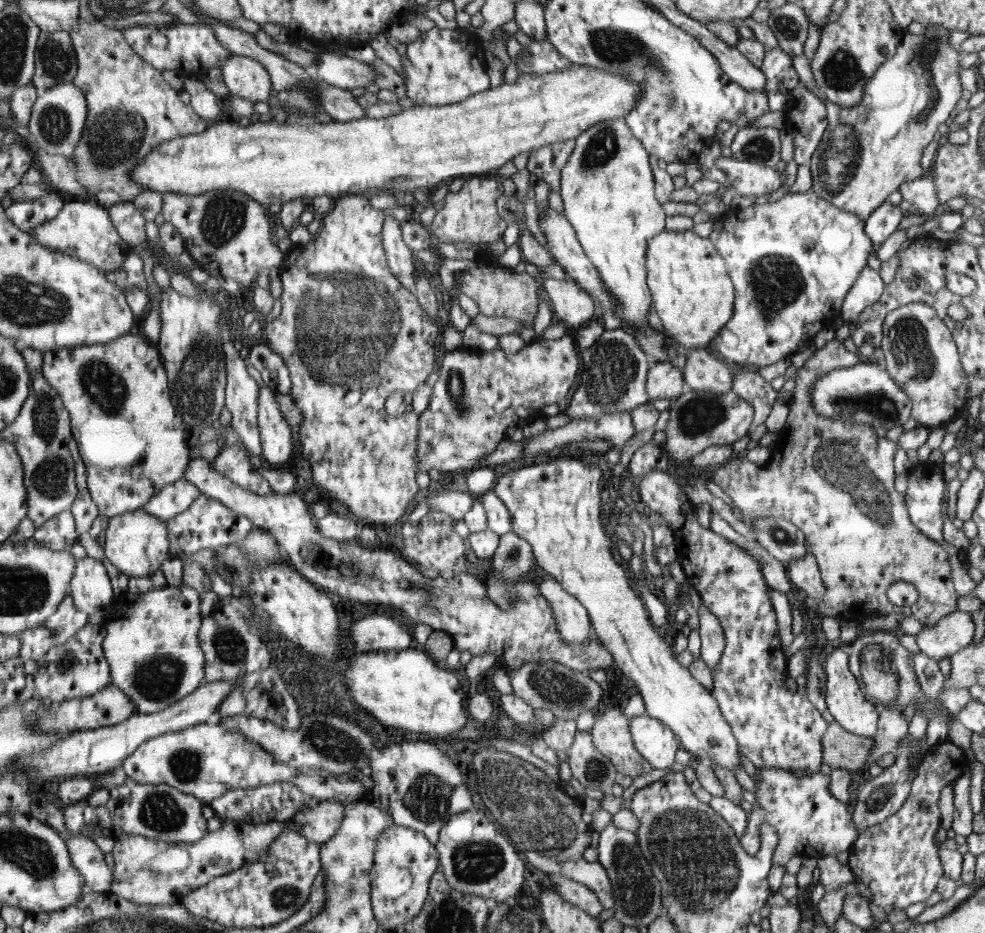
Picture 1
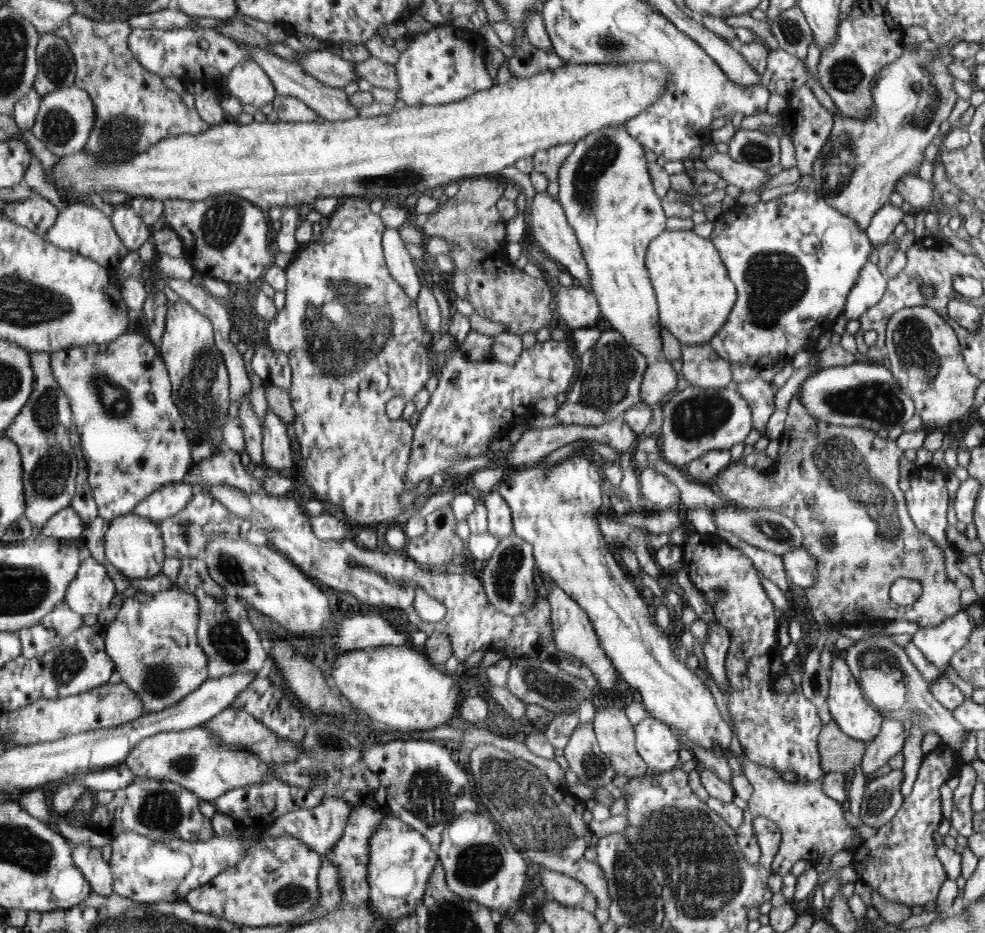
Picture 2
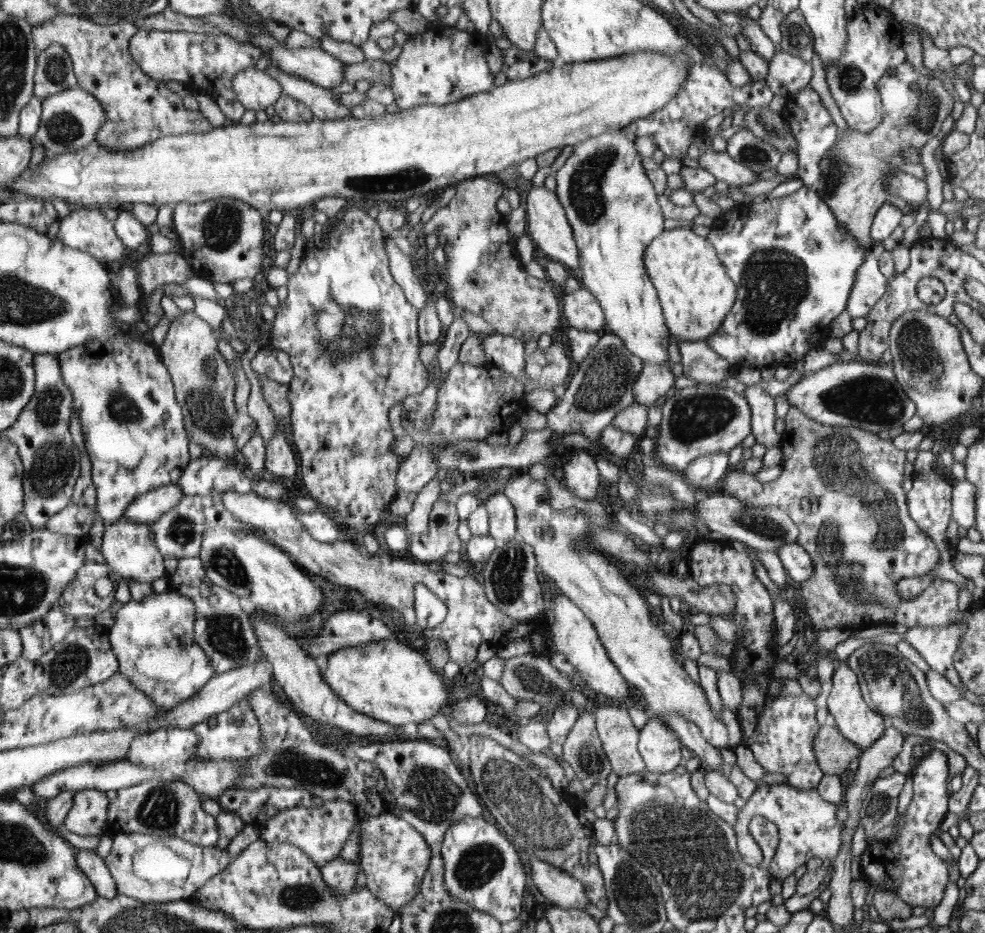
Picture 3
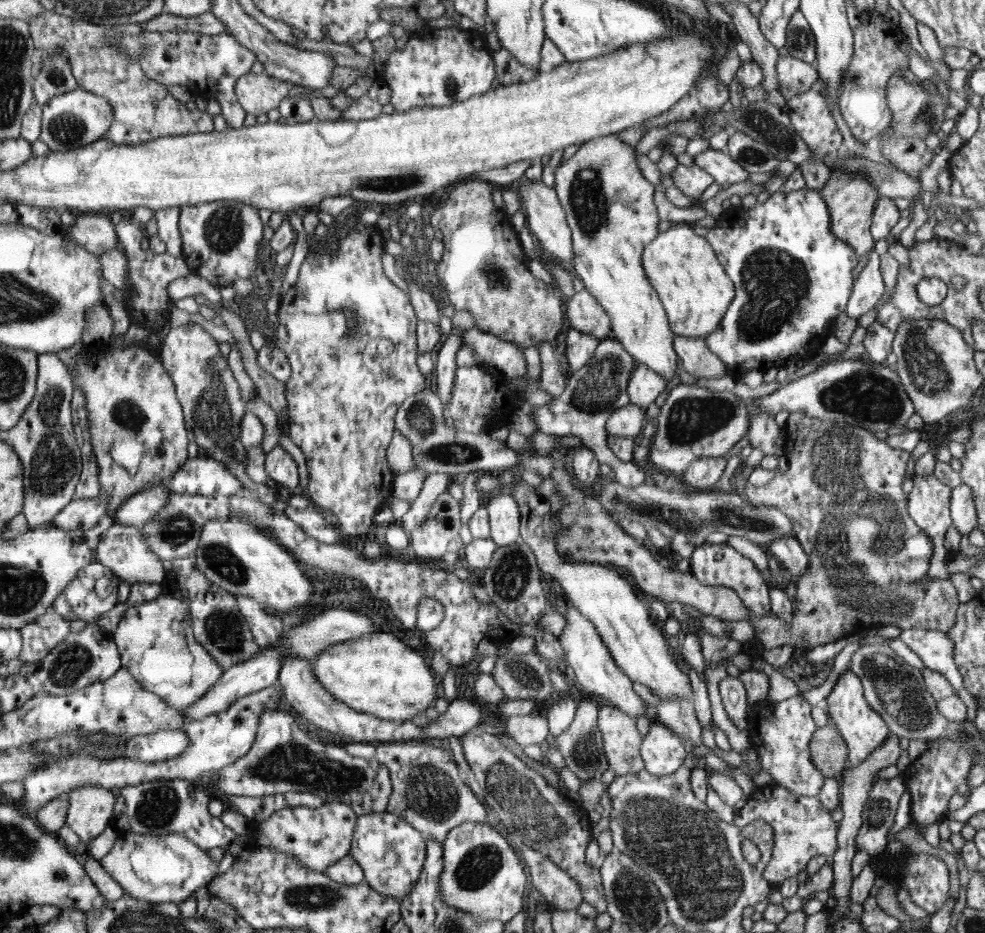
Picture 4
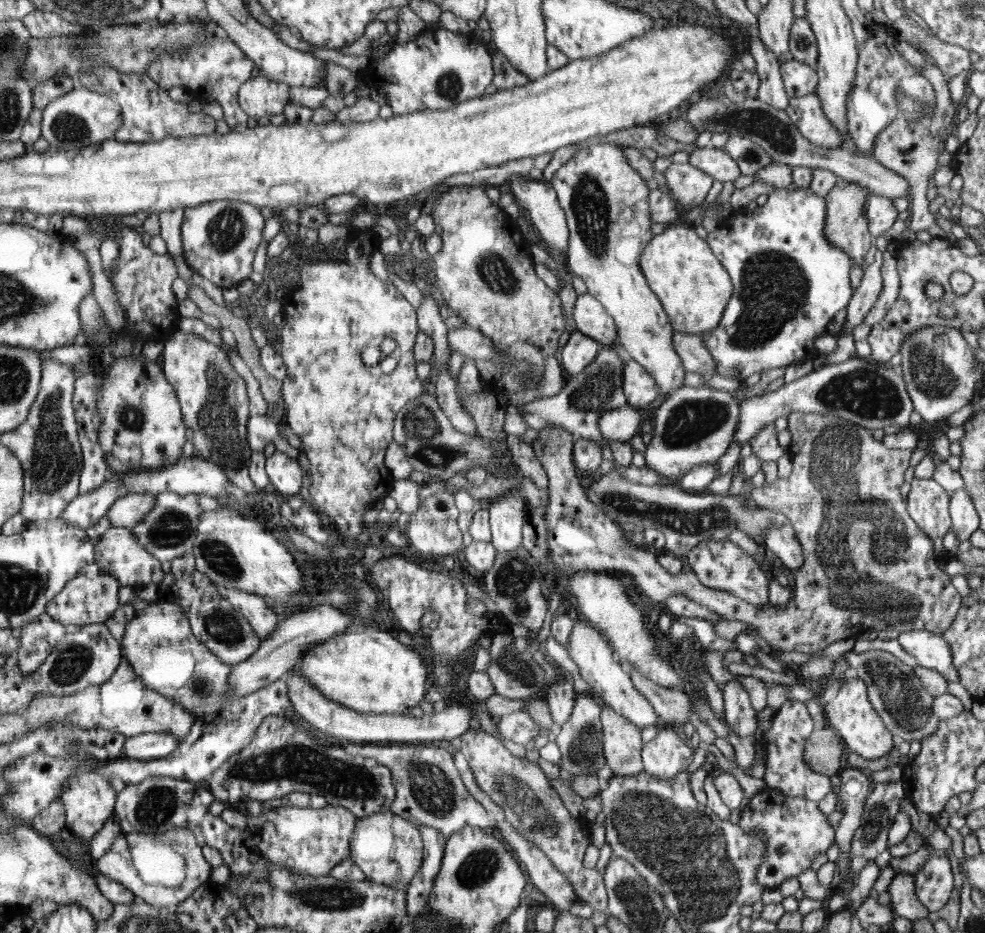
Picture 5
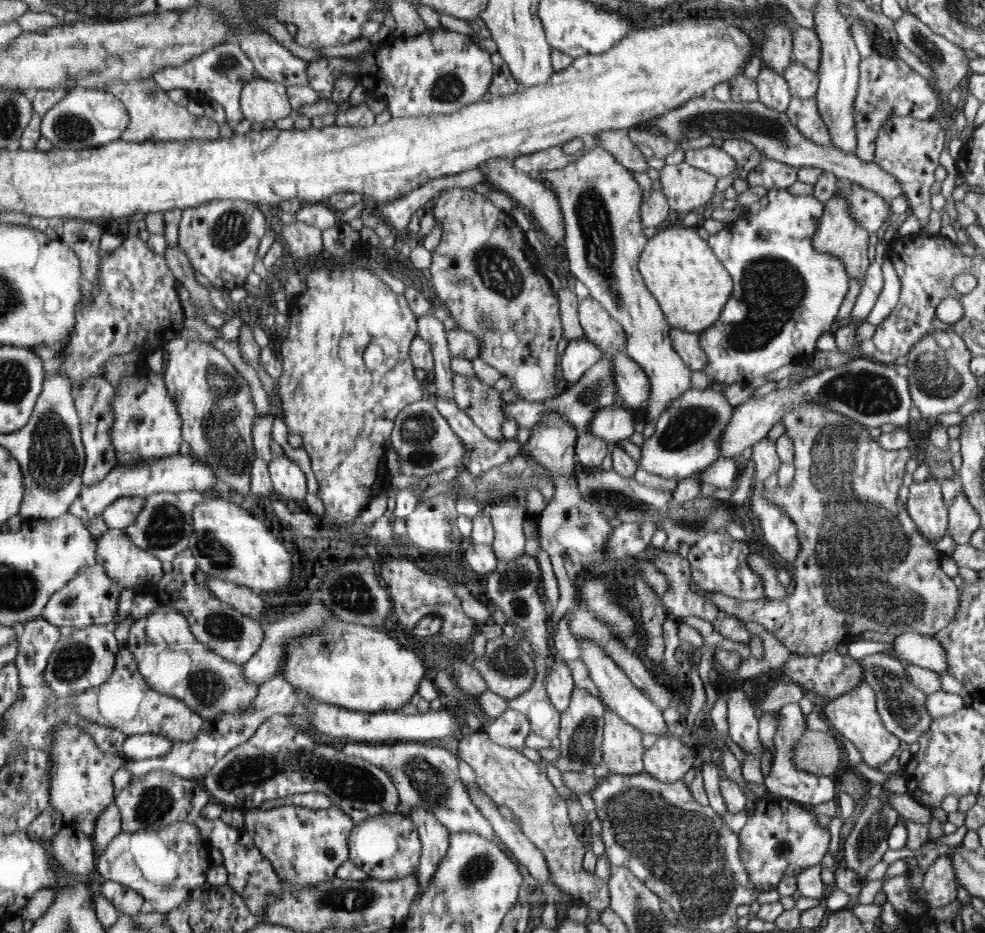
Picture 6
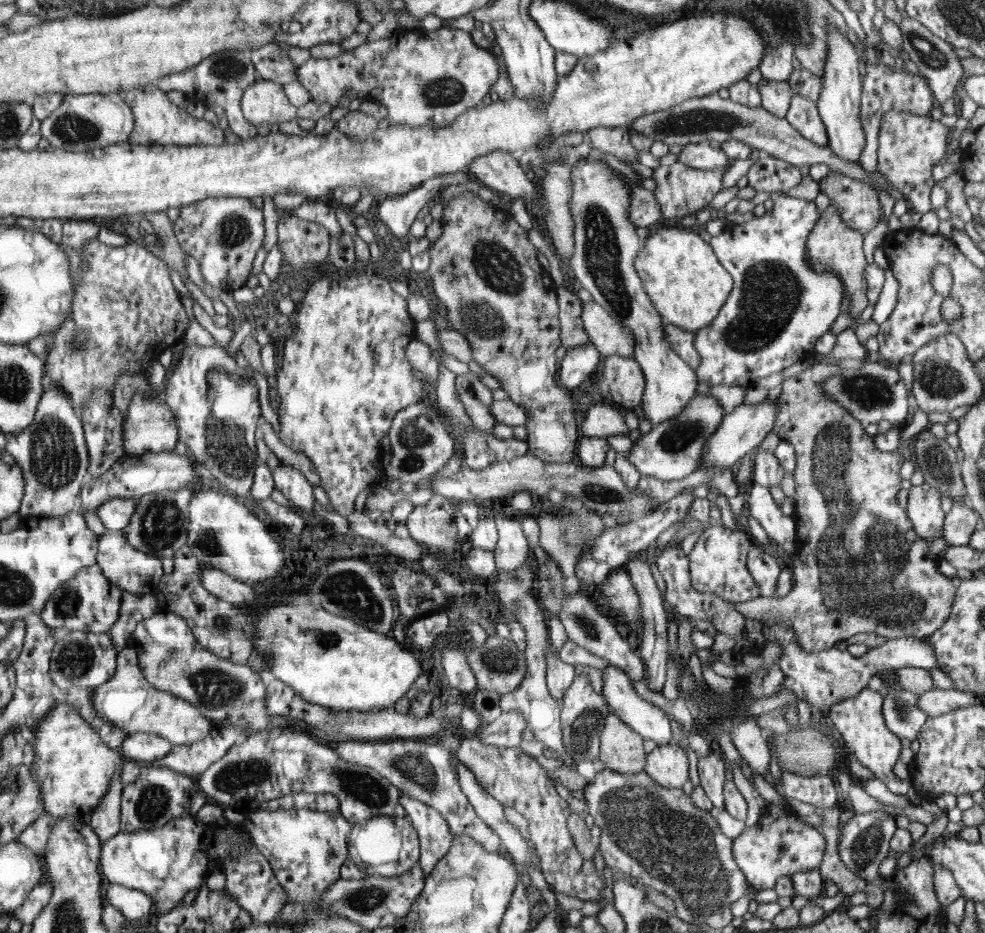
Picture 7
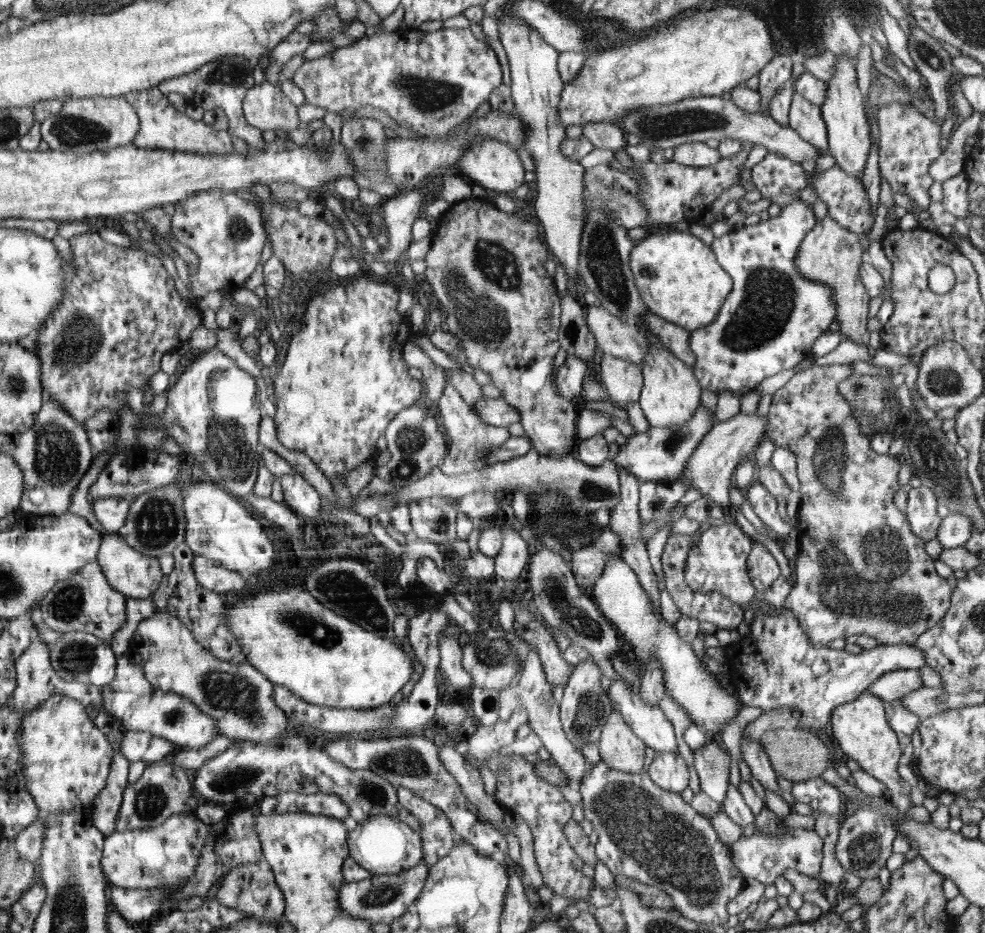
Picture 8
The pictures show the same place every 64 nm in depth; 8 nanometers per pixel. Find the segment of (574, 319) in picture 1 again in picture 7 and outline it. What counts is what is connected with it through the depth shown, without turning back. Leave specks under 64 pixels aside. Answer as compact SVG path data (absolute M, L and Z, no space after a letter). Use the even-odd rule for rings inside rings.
M596 301L582 303L582 324L590 335L590 342L602 357L618 355L634 359L637 337L607 309Z

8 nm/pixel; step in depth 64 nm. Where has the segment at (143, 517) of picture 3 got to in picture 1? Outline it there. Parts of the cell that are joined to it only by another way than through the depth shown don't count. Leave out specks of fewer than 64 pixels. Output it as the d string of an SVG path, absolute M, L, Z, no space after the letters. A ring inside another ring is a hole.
M181 479L162 487L140 510L168 522L190 508L198 496L201 496L199 488L188 480Z

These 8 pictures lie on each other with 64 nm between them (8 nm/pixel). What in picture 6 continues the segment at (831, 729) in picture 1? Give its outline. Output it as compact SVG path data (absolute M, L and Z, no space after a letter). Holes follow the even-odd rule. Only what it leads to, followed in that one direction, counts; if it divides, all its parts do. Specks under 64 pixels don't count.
M808 729L794 743L796 768L816 776L833 778L840 766L839 743L839 736Z

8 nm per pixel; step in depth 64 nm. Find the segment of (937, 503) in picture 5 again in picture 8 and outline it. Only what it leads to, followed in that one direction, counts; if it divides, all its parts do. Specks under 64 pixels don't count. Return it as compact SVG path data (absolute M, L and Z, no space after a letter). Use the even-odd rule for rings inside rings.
M926 486L912 488L908 492L905 516L912 532L924 542L938 535L941 518L937 516L937 506L937 497Z

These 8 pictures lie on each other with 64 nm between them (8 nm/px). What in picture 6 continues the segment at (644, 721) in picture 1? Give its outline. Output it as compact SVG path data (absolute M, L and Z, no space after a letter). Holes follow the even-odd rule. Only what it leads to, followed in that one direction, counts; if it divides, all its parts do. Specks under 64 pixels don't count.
M670 733L657 738L645 754L646 773L666 783L682 780L692 764L697 764L692 750L682 746L680 740L670 738Z

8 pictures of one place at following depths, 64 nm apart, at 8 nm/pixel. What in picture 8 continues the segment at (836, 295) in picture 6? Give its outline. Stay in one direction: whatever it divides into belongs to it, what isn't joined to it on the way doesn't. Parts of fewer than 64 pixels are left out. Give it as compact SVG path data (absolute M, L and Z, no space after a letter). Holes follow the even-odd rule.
M797 200L782 207L776 217L760 220L755 225L744 225L712 242L721 267L730 272L733 287L729 292L730 300L722 304L714 322L690 333L690 350L696 356L694 369L704 390L730 390L742 396L754 392L764 378L770 378L780 370L793 368L804 358L809 358L814 341L835 321L836 306L832 288L828 284L804 278L796 270L794 262L799 245L816 223L813 206Z

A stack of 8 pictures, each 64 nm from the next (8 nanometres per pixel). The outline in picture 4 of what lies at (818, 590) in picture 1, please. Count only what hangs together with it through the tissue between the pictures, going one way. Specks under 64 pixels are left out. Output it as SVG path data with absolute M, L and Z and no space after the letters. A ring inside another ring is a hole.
M794 534L782 535L770 541L767 552L771 553L795 577L799 578L807 572L808 555Z

